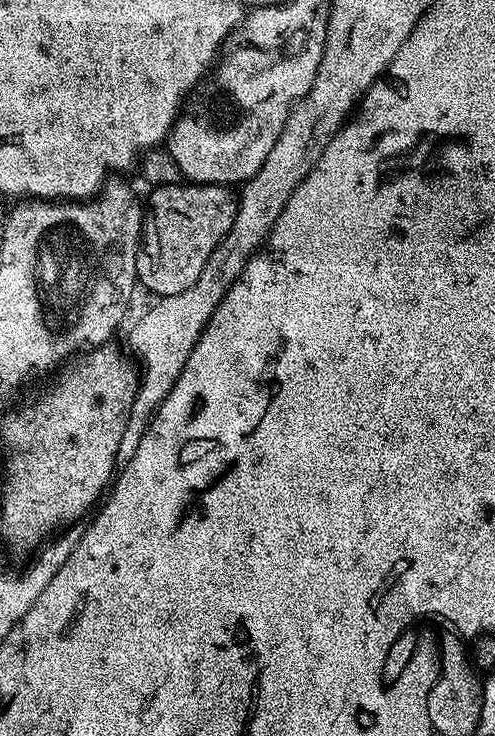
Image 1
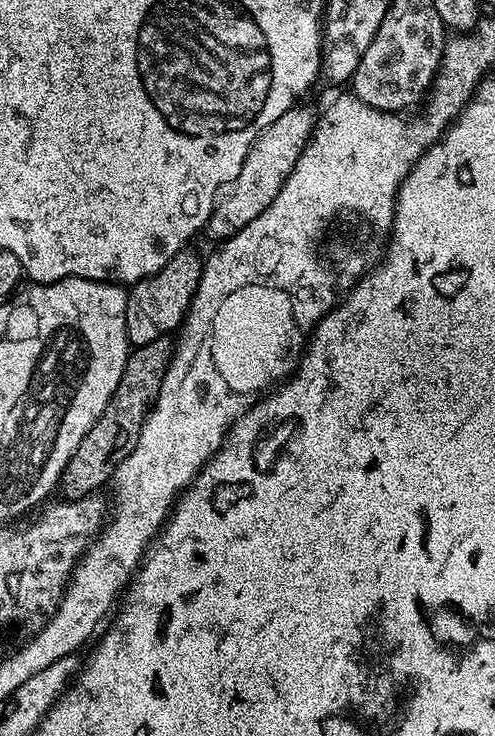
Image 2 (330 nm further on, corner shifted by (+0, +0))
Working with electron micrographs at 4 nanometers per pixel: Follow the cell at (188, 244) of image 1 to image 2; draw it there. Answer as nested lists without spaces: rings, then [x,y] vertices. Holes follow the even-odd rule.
[[[182,250],[162,266],[153,276],[138,281],[127,289],[126,302],[126,334],[129,345],[149,344],[159,336],[175,333],[183,325],[188,315],[188,307],[192,305],[194,294],[198,290],[200,275],[204,273],[202,256],[196,252]]]

